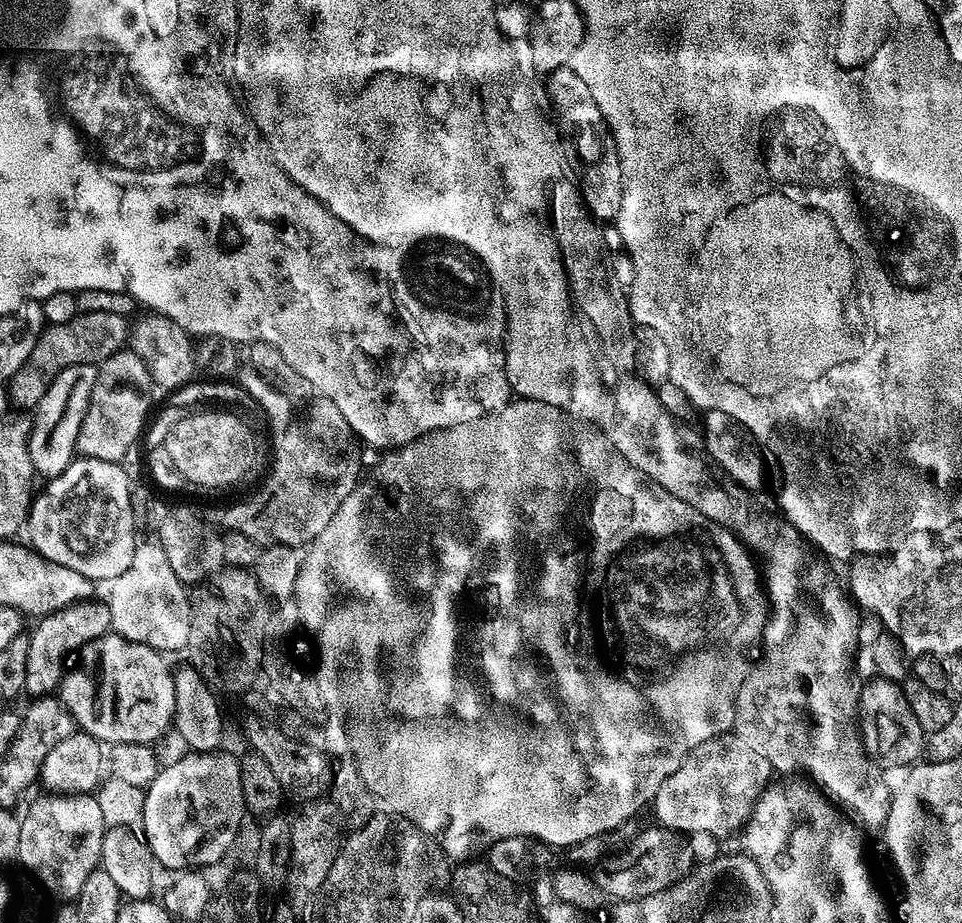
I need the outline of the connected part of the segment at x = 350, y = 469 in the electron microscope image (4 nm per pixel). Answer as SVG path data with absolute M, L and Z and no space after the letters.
M316 398L305 408L308 409L293 418L282 435L275 437L272 469L264 485L249 500L232 504L221 514L221 529L246 534L261 546L307 546L326 528L350 490L360 483L361 445L338 406L332 400Z

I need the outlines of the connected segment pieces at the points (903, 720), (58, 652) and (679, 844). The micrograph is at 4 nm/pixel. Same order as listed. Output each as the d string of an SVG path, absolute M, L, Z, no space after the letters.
M871 679L860 692L860 716L858 712L858 737L864 756L884 768L903 769L917 763L926 748L926 733L914 718L903 687L891 680Z
M81 602L70 604L52 612L39 621L36 630L31 631L30 650L26 663L26 682L24 692L32 698L39 698L55 693L60 687L60 681L64 678L66 663L64 659L68 655L79 653L80 647L99 636L109 635L112 623L110 622L110 610L103 602Z
M641 827L640 833L627 841L621 852L605 855L595 865L594 877L605 897L613 896L611 899L616 902L641 900L650 894L658 894L658 890L666 890L693 867L685 841L677 833L671 828L651 827Z

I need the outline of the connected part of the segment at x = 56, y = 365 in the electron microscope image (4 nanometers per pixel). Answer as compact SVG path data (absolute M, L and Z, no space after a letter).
M79 313L70 322L48 324L38 338L34 350L30 350L30 358L13 374L6 391L11 407L35 410L38 402L42 402L42 394L50 390L50 382L66 370L66 366L97 366L110 358L110 354L121 351L128 339L129 321L118 314L86 314Z

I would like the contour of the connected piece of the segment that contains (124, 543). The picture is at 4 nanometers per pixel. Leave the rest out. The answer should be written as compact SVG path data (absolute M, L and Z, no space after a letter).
M76 458L65 472L51 477L45 483L48 485L35 493L28 509L26 533L32 551L50 562L58 562L58 566L70 566L70 570L78 570L78 574L94 582L118 578L118 574L130 566L138 543L138 522L130 506L132 484L124 473L124 466L120 462L102 462L98 458Z

